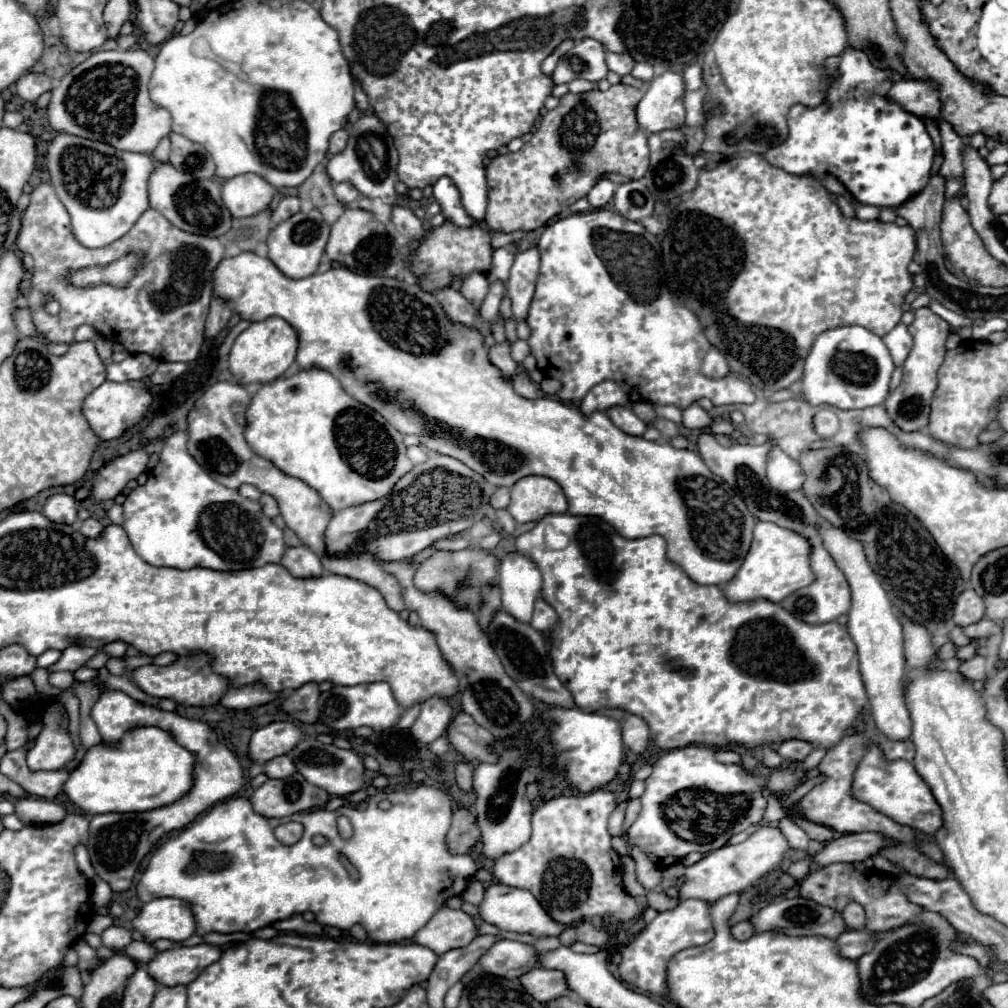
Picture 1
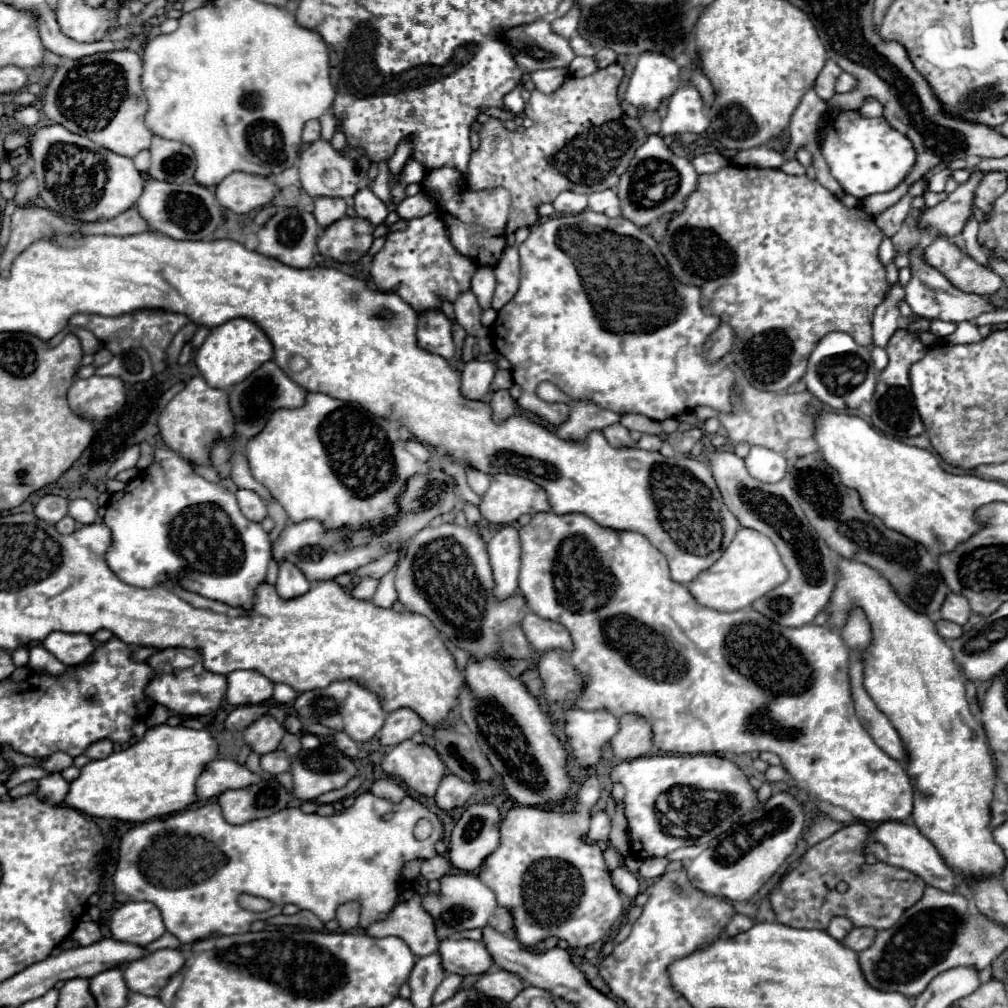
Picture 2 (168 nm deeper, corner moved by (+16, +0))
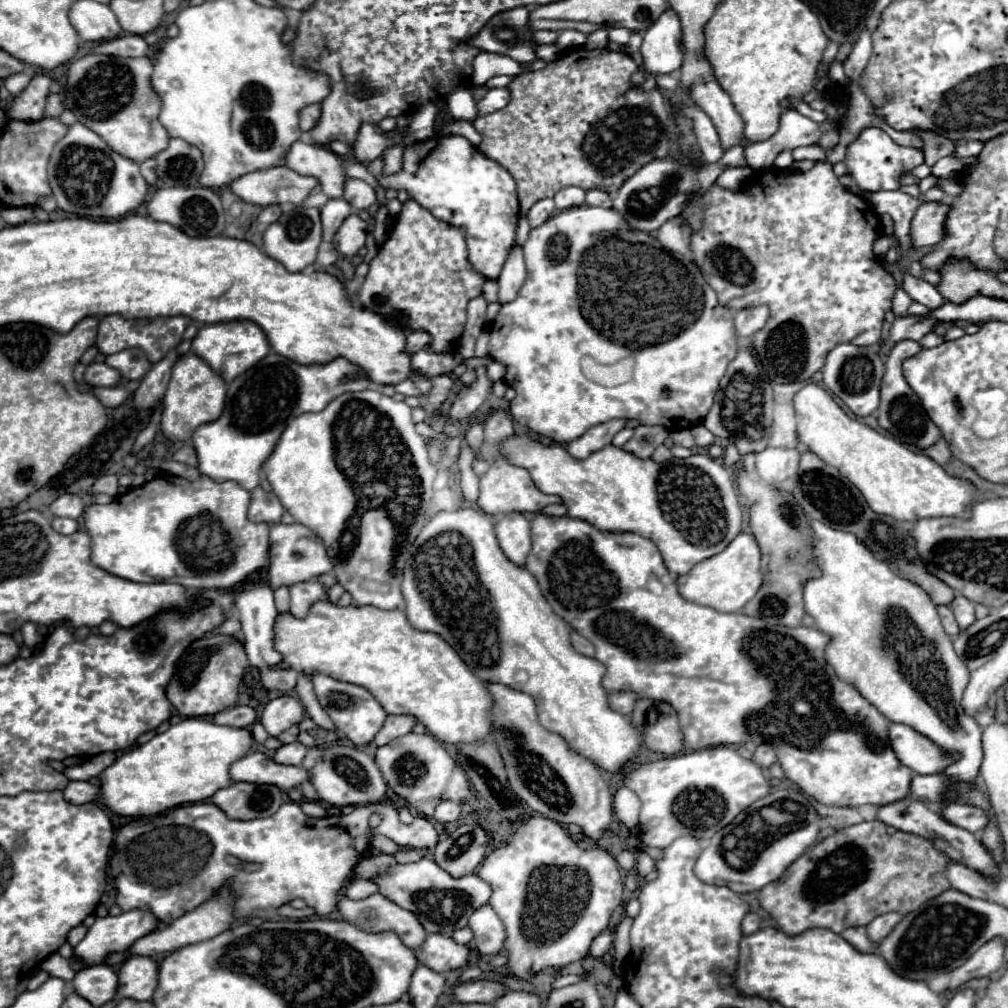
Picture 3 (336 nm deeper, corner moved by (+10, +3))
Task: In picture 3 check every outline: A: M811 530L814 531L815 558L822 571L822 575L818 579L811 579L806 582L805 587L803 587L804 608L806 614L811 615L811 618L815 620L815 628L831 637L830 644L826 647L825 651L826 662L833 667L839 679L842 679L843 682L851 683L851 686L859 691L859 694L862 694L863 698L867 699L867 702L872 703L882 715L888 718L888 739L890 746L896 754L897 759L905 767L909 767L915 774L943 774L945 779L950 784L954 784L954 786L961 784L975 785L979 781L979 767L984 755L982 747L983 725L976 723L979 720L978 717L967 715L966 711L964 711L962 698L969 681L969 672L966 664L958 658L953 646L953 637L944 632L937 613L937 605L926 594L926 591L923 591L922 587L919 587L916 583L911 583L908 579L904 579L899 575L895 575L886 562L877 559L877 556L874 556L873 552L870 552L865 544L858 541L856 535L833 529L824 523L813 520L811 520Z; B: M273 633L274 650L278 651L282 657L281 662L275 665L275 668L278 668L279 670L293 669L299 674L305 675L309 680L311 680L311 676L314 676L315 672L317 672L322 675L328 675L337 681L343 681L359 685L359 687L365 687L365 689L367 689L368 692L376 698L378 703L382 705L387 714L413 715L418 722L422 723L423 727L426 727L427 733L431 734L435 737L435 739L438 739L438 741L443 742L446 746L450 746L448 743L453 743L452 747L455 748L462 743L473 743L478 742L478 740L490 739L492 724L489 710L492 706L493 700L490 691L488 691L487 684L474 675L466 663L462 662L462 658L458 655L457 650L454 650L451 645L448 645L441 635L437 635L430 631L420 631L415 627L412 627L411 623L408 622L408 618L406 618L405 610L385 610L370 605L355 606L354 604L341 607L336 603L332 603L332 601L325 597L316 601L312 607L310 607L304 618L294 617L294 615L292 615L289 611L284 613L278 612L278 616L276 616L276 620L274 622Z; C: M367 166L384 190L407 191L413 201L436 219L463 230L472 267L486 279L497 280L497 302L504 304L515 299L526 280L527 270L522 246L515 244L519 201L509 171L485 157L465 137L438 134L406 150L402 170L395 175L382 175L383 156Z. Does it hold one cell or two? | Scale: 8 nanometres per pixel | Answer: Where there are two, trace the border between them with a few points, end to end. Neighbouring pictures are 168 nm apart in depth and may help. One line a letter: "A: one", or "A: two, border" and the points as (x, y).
A: two, border (889, 722), (907, 724), (948, 754), (956, 753), (958, 757), (941, 773)
B: one
C: two, border (515, 244), (509, 250), (497, 279)

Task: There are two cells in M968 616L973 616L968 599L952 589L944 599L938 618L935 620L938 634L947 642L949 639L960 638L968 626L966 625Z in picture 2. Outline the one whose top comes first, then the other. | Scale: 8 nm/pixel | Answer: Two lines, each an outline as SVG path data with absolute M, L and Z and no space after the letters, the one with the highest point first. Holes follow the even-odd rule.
M952 589L951 593L948 593L948 597L944 599L944 603L938 613L938 618L949 620L949 622L954 622L966 628L968 626L966 625L968 616L973 616L968 599Z
M936 618L935 626L937 628L938 634L940 634L940 636L947 642L949 639L960 638L965 630L965 628L959 626L958 624L941 618Z

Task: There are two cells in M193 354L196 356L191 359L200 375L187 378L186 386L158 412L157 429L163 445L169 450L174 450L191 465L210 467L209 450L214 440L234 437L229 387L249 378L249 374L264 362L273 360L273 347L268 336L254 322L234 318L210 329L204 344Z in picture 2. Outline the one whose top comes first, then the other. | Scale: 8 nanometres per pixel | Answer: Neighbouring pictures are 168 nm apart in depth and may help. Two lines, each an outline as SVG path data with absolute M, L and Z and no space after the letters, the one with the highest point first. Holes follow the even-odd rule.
M234 318L210 329L204 344L193 354L196 356L192 356L191 359L208 386L228 390L229 387L249 378L249 374L263 366L264 362L273 360L273 347L268 336L254 322L246 318Z
M201 375L187 378L186 386L158 412L157 429L163 445L169 450L174 450L191 465L210 467L209 450L214 440L234 437L228 390L208 386Z

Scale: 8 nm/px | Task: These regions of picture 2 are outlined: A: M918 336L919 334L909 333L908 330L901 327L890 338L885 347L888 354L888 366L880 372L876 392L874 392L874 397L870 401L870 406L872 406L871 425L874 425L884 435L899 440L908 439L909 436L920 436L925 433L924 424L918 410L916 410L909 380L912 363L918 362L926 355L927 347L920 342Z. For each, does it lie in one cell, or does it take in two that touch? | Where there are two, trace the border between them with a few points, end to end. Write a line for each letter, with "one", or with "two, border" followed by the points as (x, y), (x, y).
A: one

